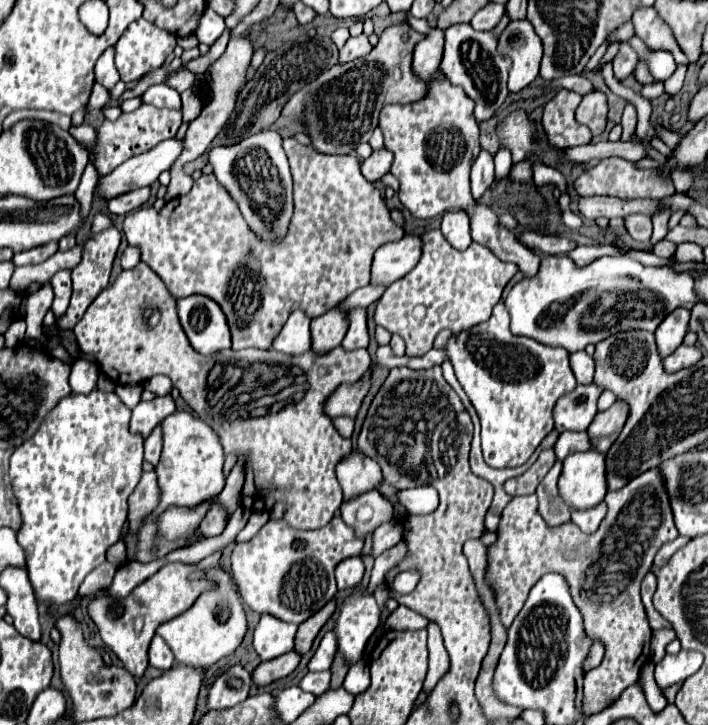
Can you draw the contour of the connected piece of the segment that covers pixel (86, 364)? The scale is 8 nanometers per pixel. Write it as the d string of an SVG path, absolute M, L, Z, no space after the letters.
M86 358L76 360L72 364L72 374L70 374L70 388L76 394L90 394L96 388L98 380L98 366L96 362L90 362Z

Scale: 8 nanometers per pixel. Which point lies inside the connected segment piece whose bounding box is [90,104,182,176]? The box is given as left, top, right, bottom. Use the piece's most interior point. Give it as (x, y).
(137, 132)

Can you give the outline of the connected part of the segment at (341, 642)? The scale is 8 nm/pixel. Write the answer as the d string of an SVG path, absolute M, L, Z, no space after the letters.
M356 588L356 594L352 594L340 608L338 620L336 620L336 634L338 634L338 652L344 654L344 660L348 660L350 664L358 662L362 658L362 650L368 642L368 638L372 636L372 632L378 628L380 624L380 608L376 604L376 598L364 596L364 588Z

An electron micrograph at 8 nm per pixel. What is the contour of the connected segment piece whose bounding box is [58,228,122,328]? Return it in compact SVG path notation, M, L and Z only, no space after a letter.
M108 228L104 232L94 234L84 248L84 260L72 270L72 300L70 300L70 308L66 312L66 316L62 316L58 320L60 328L74 328L76 322L80 322L80 318L84 316L86 308L94 302L94 298L108 286L110 280L110 270L112 270L112 262L116 258L116 250L120 246L122 234L116 228Z

